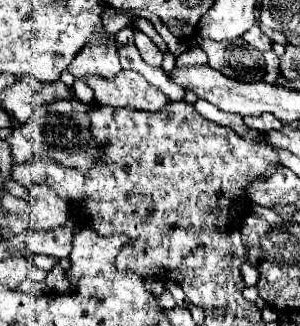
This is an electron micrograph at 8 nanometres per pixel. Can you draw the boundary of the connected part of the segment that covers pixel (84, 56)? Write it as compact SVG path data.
M100 43L100 45L90 45L84 47L74 61L70 63L68 71L80 79L84 75L98 75L98 77L116 77L120 73L120 61L118 61L118 53L114 49L114 45L110 43Z

